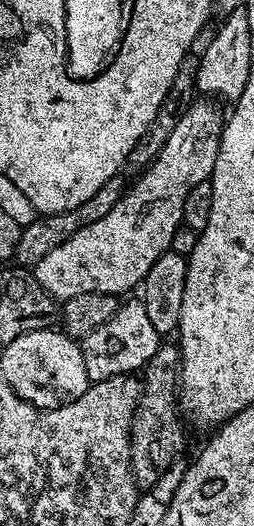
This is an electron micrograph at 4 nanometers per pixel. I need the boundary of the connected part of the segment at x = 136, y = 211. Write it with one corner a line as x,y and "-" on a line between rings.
201,101
205,102
190,102
171,136
160,143
157,159
145,171
140,171
141,179
122,193
103,220
79,228
71,240
59,244
59,248
47,252
47,256
37,262
35,273
47,293
58,300
83,296
83,292
125,296
132,286
140,287
144,283
151,264
170,249
172,237
183,226
187,192
191,192
195,184
213,177
226,115
221,114
216,101

